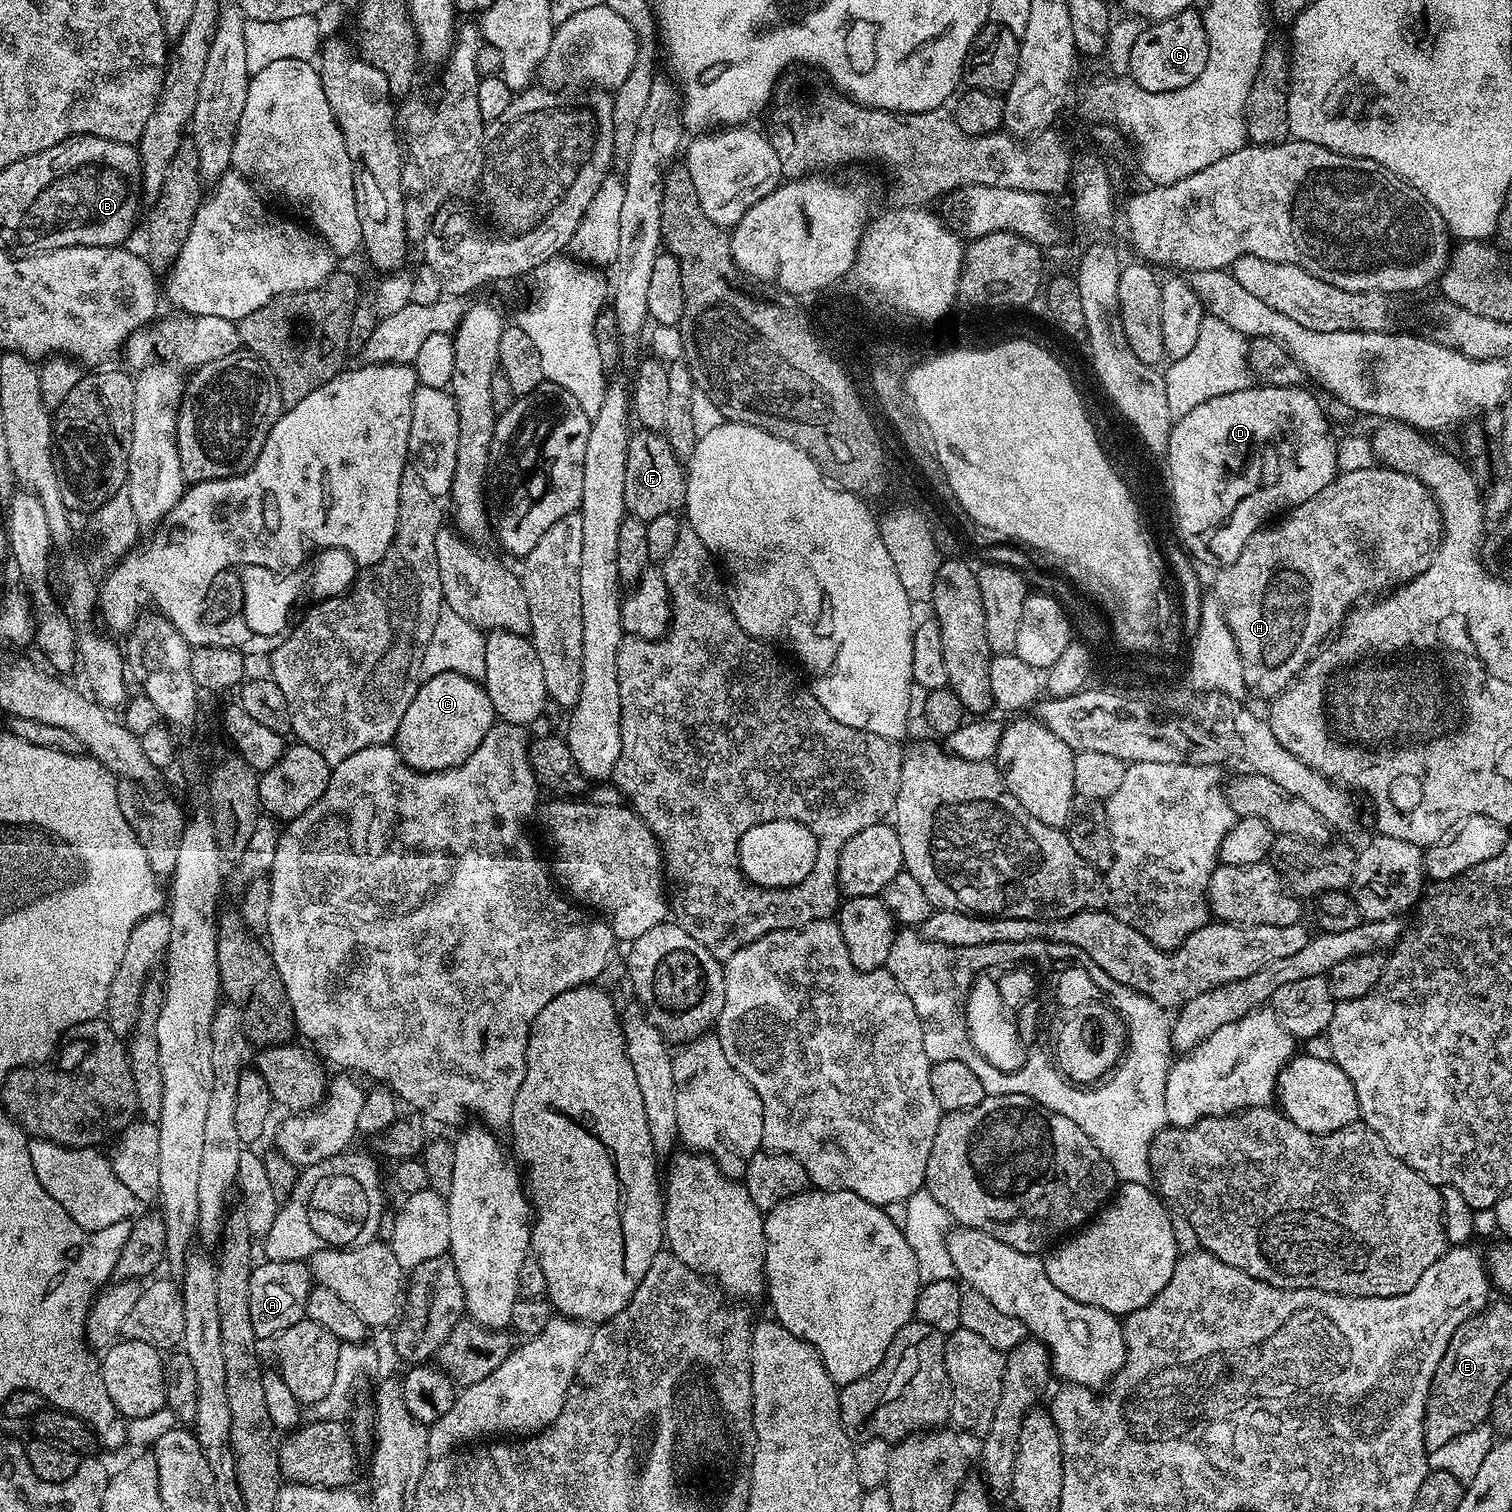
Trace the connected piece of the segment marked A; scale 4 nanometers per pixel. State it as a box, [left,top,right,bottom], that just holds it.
[250,1259,314,1338]

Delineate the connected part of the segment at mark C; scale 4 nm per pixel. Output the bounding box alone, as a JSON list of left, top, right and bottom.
[394,672,497,772]

